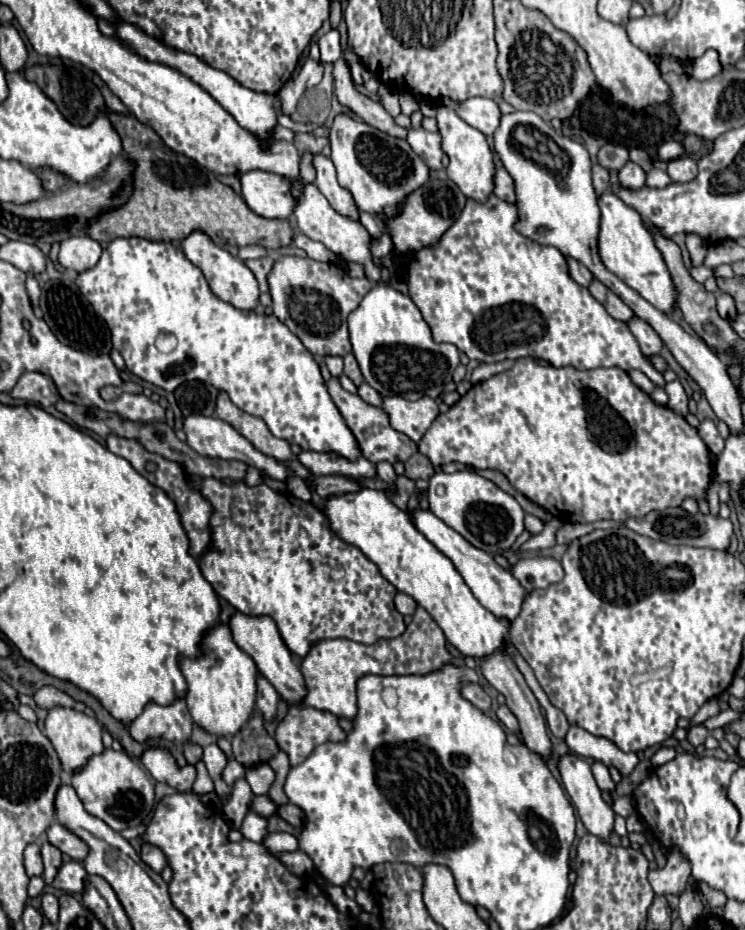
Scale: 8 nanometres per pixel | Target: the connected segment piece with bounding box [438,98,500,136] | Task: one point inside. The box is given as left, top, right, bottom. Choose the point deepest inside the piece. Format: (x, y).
(483, 114)

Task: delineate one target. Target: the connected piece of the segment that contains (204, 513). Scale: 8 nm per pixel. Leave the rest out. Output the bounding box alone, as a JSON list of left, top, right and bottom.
[106,434,212,558]

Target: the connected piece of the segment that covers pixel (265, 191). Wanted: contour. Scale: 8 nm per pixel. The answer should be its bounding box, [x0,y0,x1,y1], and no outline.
[240,170,294,218]

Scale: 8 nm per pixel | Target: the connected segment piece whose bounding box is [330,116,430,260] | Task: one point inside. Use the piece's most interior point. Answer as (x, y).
(380, 171)

